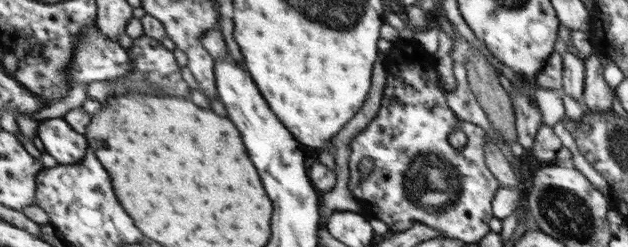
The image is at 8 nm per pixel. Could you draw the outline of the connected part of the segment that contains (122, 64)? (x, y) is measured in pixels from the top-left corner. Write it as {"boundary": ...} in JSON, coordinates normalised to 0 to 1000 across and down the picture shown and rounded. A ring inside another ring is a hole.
{"boundary":[[[154,105],[151,121],[139,126],[132,142],[132,162],[126,186],[119,190],[119,239],[113,239],[113,283],[110,283],[110,324],[116,348],[123,340],[148,340],[158,324],[180,328],[186,312],[205,304],[212,287],[212,243],[205,219],[205,198],[196,194],[189,166],[177,158],[164,117]]]}

